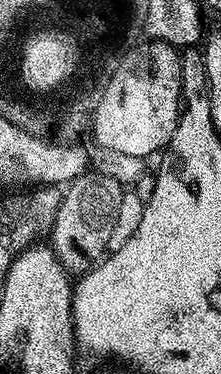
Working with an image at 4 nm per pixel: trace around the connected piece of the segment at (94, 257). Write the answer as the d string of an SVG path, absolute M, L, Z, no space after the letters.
M88 170L83 175L66 185L65 191L59 197L57 218L53 222L49 236L53 241L55 257L63 264L63 268L75 278L91 271L109 252L109 234L113 234L113 222L117 222L117 210L121 206L121 198L125 191L124 185L106 177L94 170Z

